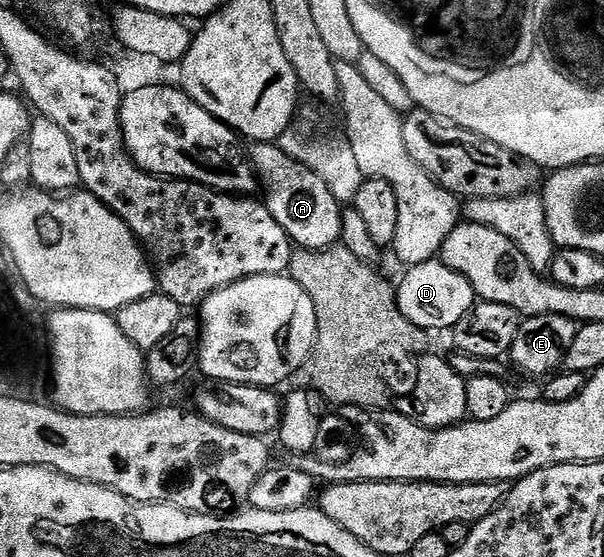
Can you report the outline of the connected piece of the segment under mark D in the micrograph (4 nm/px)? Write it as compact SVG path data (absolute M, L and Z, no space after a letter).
M440 260L416 264L405 271L402 283L397 283L396 293L400 312L421 330L453 331L455 324L474 307L476 295L472 284L460 272L443 264Z

